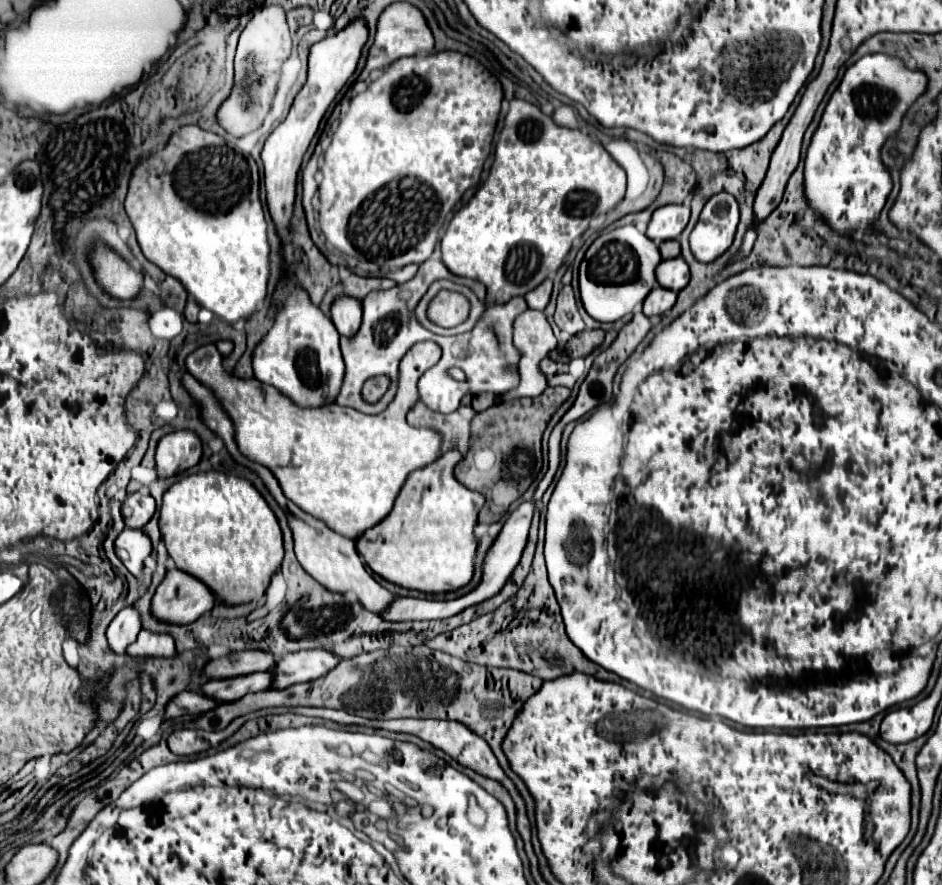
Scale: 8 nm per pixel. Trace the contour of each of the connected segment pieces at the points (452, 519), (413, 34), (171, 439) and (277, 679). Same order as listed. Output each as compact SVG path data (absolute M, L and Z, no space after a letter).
M458 450L444 452L434 464L412 472L394 502L392 512L358 540L356 550L384 580L420 592L452 592L466 586L474 572L474 524L484 496L468 490L454 478Z
M408 2L390 4L378 20L376 38L374 38L374 44L370 48L370 56L368 56L364 72L368 76L374 68L384 68L398 58L414 56L418 52L432 52L432 48L434 48L434 36L432 36L432 30L428 28L428 24L426 24L424 14L414 4L408 4Z
M178 430L178 432L172 432L168 436L164 436L156 448L156 472L158 472L158 478L170 478L170 476L176 476L176 472L184 472L192 466L198 464L202 456L202 444L200 444L200 438L194 434L194 432L188 432L188 430Z
M304 650L278 658L274 672L274 690L288 688L292 684L310 682L332 670L340 662L338 656L326 650Z

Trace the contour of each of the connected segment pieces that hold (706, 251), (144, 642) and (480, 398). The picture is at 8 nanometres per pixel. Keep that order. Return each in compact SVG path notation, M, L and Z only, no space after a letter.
M724 192L712 196L690 234L690 250L694 252L694 258L708 264L722 256L734 240L738 216L740 212L734 196Z
M142 630L138 634L138 640L130 644L126 654L132 658L168 658L176 654L176 648L172 636Z
M482 392L482 394L474 396L474 400L472 400L474 410L486 410L486 408L490 408L494 404L496 404L496 396L490 394L490 392Z

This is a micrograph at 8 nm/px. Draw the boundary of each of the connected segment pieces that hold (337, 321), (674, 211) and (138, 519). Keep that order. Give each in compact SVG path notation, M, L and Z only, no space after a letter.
M338 296L338 300L334 300L332 310L330 310L330 318L336 326L336 330L342 336L354 336L360 328L362 322L362 304L350 296Z
M688 204L662 206L652 214L646 236L650 240L654 240L656 244L660 244L664 240L676 240L682 234L682 230L686 228L688 218L690 218L690 206Z
M134 492L126 498L126 502L122 506L124 522L128 528L144 528L148 524L148 520L154 516L154 510L156 510L156 504L150 494Z

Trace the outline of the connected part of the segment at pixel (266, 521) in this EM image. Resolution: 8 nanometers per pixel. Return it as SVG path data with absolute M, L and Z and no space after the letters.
M222 472L194 474L176 482L166 494L160 508L160 532L170 558L176 568L192 574L214 592L214 596L226 606L240 606L264 596L270 580L282 568L284 546L282 532L274 512L258 490L244 478L228 476Z

